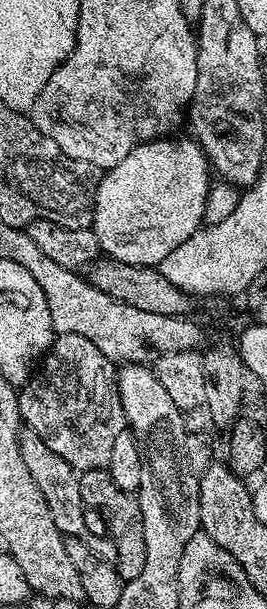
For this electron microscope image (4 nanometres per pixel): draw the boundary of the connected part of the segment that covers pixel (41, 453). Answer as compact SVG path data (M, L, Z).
M23 429L19 433L18 443L20 444L20 456L24 460L24 465L28 467L28 476L32 476L32 480L36 480L36 484L48 504L48 512L52 512L52 520L56 523L58 531L67 538L84 540L84 544L88 544L88 548L92 548L92 552L96 552L96 556L100 556L106 562L113 562L116 556L116 544L112 544L112 540L108 536L97 538L90 531L90 522L86 519L88 508L80 496L79 471L73 470L68 464L68 460L60 460L60 456L56 456L56 452L52 452L52 448L48 448L48 444L44 444L44 440L40 440L40 436L35 430Z

